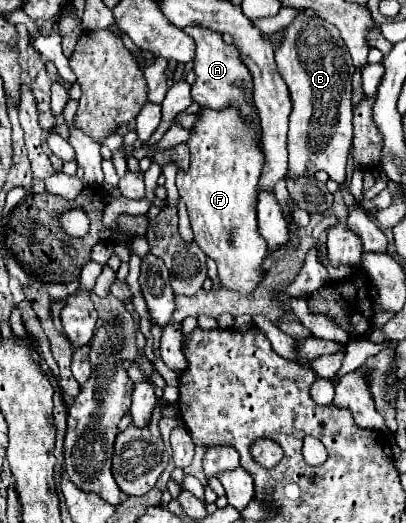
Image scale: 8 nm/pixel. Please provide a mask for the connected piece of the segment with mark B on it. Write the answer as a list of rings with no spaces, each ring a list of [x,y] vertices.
[[[299,16],[285,30],[285,40],[275,52],[277,70],[283,76],[293,110],[289,116],[289,172],[287,180],[313,176],[319,170],[337,174],[337,182],[345,180],[345,164],[353,140],[353,112],[351,112],[351,80],[355,66],[349,50],[333,24],[319,20],[319,16]]]

